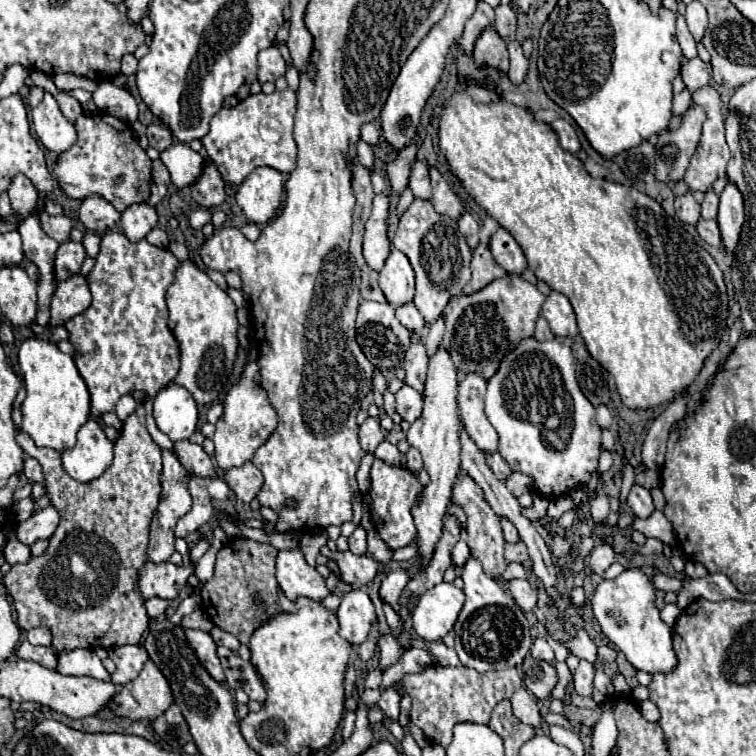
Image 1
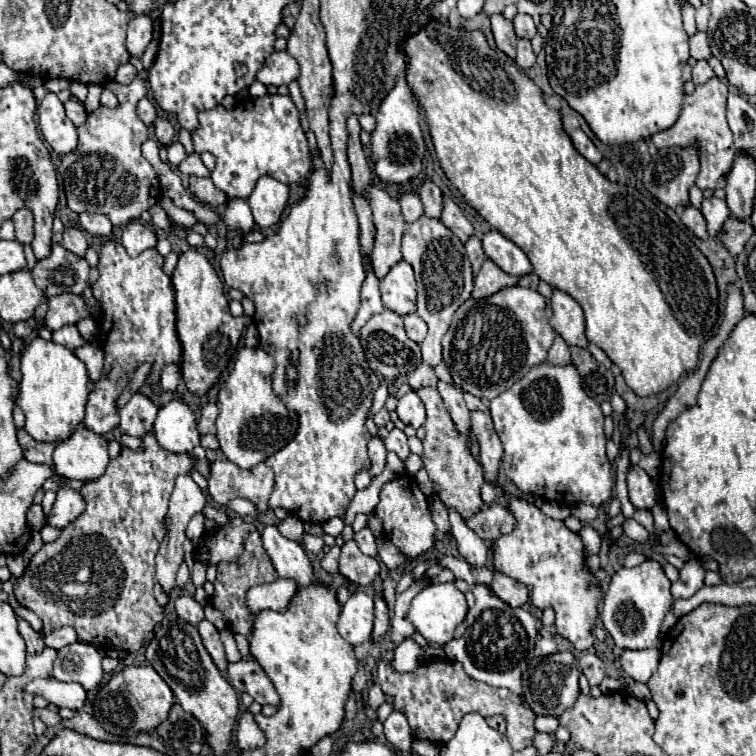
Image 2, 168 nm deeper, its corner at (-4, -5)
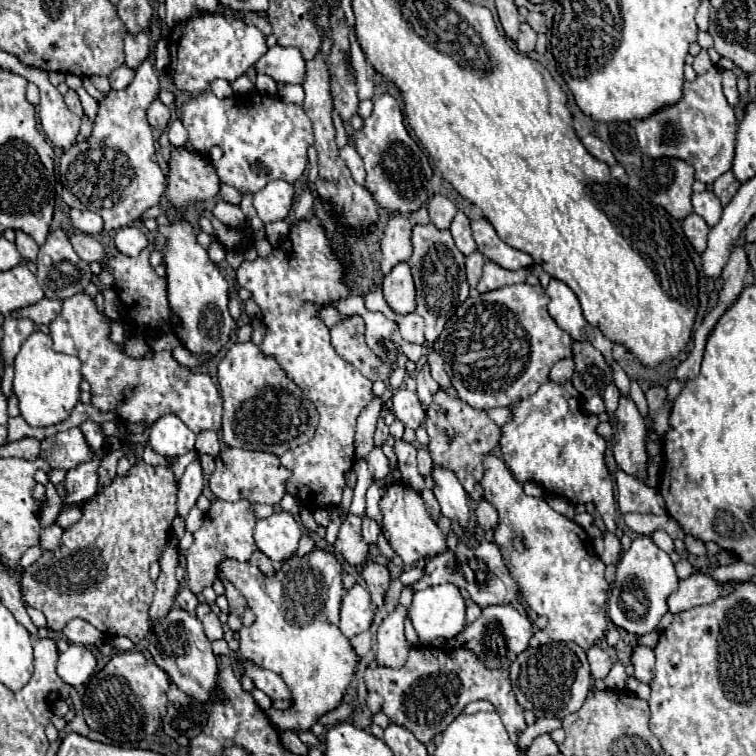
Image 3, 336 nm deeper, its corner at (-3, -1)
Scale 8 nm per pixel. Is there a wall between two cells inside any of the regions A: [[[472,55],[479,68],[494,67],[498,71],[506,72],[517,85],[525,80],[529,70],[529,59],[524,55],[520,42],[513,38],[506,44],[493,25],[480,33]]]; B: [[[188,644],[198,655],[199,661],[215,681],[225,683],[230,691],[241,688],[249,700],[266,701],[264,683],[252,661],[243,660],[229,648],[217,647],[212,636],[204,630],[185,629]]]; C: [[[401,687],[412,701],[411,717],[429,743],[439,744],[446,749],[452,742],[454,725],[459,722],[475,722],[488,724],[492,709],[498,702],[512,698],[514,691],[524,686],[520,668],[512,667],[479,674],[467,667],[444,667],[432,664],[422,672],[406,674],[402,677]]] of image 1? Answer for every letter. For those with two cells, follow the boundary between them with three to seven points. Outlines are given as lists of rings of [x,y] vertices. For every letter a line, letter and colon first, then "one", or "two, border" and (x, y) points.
A: two, border (507, 44), (508, 58), (507, 71)
B: two, border (217, 647), (216, 655), (223, 670), (225, 682)
C: one

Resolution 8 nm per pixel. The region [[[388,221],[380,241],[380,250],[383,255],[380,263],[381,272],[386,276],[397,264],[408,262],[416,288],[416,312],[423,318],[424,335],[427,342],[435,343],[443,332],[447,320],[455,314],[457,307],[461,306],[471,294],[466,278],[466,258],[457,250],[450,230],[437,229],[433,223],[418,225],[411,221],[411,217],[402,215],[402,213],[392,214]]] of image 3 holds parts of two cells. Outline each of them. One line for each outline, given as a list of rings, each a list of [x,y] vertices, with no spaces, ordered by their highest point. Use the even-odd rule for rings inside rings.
[[[395,213],[388,221],[380,241],[380,250],[383,255],[380,267],[385,276],[397,264],[408,262],[413,251],[412,230],[414,223],[411,221],[411,217],[402,215],[402,213]]]
[[[414,223],[412,246],[413,251],[408,264],[416,288],[416,312],[423,318],[427,342],[435,343],[447,320],[471,294],[466,278],[466,258],[457,250],[450,230],[437,229],[433,223]]]

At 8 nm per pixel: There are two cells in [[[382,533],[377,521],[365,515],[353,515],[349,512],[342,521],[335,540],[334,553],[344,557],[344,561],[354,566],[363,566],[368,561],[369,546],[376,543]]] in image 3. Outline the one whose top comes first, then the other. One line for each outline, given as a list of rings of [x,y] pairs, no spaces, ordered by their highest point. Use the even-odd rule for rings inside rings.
[[[349,512],[342,521],[335,540],[334,553],[344,557],[344,561],[354,566],[363,566],[368,561],[369,546],[362,537],[362,517]]]
[[[367,515],[362,517],[362,537],[365,543],[368,545],[375,544],[380,533],[382,533],[382,527],[379,526],[377,521]]]

